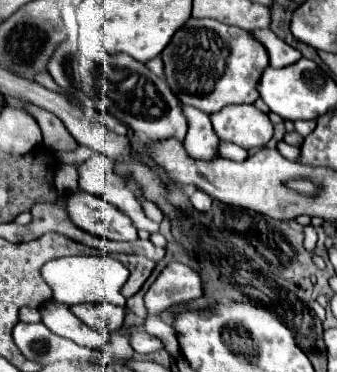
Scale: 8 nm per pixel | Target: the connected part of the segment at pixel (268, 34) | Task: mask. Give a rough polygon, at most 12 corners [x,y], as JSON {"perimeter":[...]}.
{"perimeter":[[270,29],[250,35],[266,49],[270,67],[286,67],[302,57]]}

